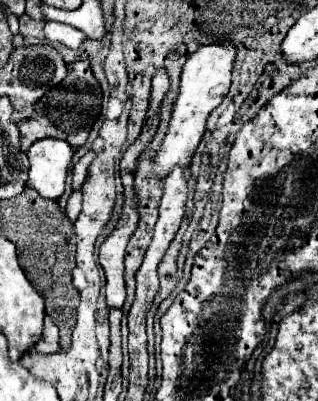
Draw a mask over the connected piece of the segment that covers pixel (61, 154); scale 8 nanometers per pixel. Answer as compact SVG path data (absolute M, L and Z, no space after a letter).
M40 139L28 149L30 179L28 187L46 199L58 199L64 193L66 175L74 157L74 149L60 139Z

